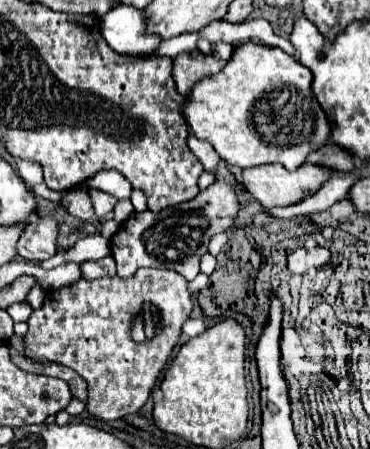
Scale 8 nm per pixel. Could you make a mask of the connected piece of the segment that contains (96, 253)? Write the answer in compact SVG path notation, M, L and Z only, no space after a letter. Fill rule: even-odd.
M90 234L82 240L78 240L72 248L68 248L66 252L58 252L56 256L40 262L42 268L56 268L60 264L66 264L66 262L76 262L76 264L82 264L86 260L100 260L104 258L106 254L110 254L110 244L108 240L104 240L104 236L100 234Z

